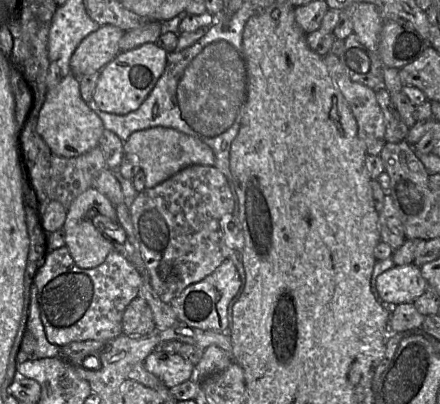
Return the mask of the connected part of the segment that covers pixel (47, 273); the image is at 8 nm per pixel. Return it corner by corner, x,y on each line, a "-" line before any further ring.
67,245
53,250
35,279
37,302
47,340
59,347
76,341
108,341
122,334
122,318
126,307
139,296
142,276
138,270
116,250
105,261
91,269
83,269
74,262

